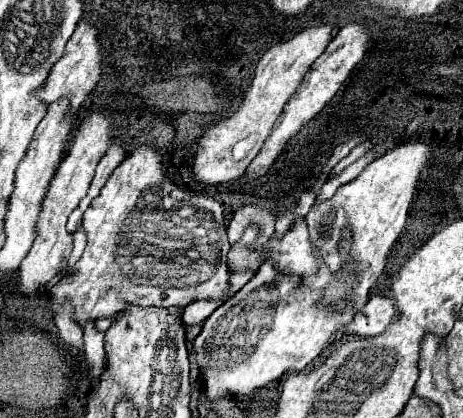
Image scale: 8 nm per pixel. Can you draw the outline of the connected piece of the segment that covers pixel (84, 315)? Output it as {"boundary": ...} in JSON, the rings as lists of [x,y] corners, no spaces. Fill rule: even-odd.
{"boundary":[[[156,144],[136,146],[126,160],[114,168],[100,196],[92,200],[84,212],[84,228],[88,232],[88,244],[74,270],[58,282],[50,292],[50,304],[70,304],[74,320],[84,328],[86,322],[112,316],[126,302],[138,306],[164,306],[184,308],[192,300],[218,300],[228,294],[228,268],[226,254],[230,250],[222,204],[210,196],[200,196],[192,190],[176,186],[164,166],[164,154]],[[154,226],[166,228],[166,232],[154,232]]]}

